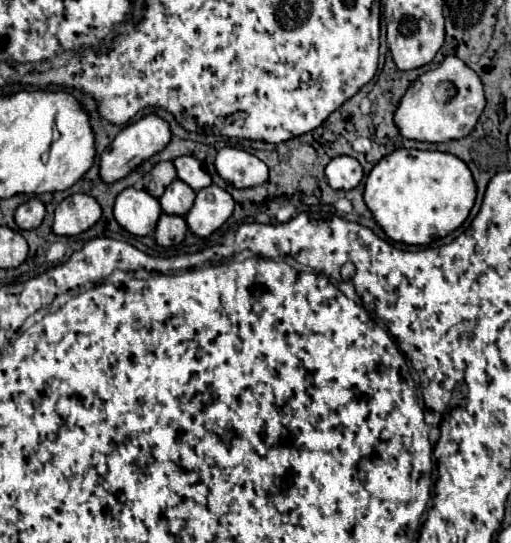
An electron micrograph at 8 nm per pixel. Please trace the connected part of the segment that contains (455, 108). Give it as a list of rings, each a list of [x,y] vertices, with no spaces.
[[[447,56],[437,68],[421,74],[403,94],[395,110],[399,134],[419,142],[449,142],[467,136],[485,108],[483,84],[457,56]]]

